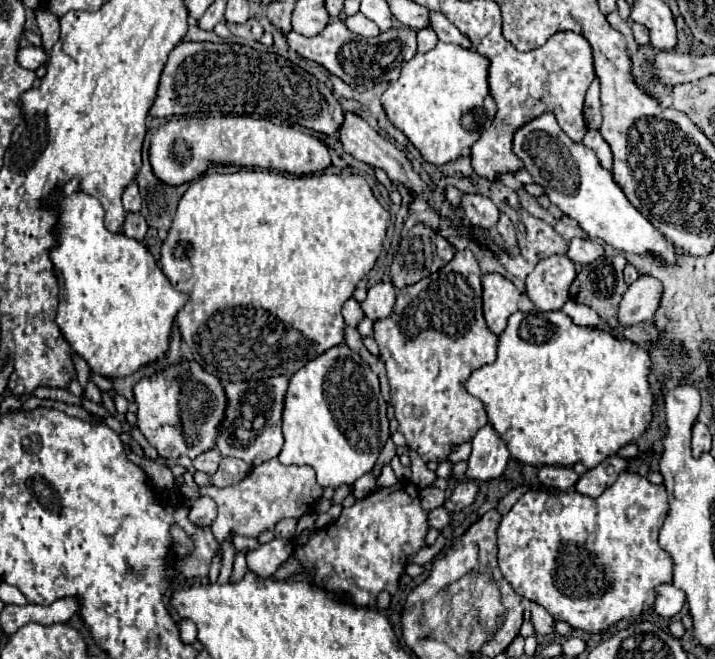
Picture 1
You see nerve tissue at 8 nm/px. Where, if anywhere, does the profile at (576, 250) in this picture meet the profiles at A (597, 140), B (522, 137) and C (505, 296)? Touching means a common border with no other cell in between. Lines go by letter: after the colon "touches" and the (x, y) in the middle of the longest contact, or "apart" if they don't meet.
A: apart
B: touches (594, 240)
C: apart

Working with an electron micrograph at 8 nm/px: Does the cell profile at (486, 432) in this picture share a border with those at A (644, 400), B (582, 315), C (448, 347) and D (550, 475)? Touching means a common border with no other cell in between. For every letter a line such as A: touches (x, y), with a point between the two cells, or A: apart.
A: touches (500, 439)
B: apart
C: touches (477, 431)
D: apart

